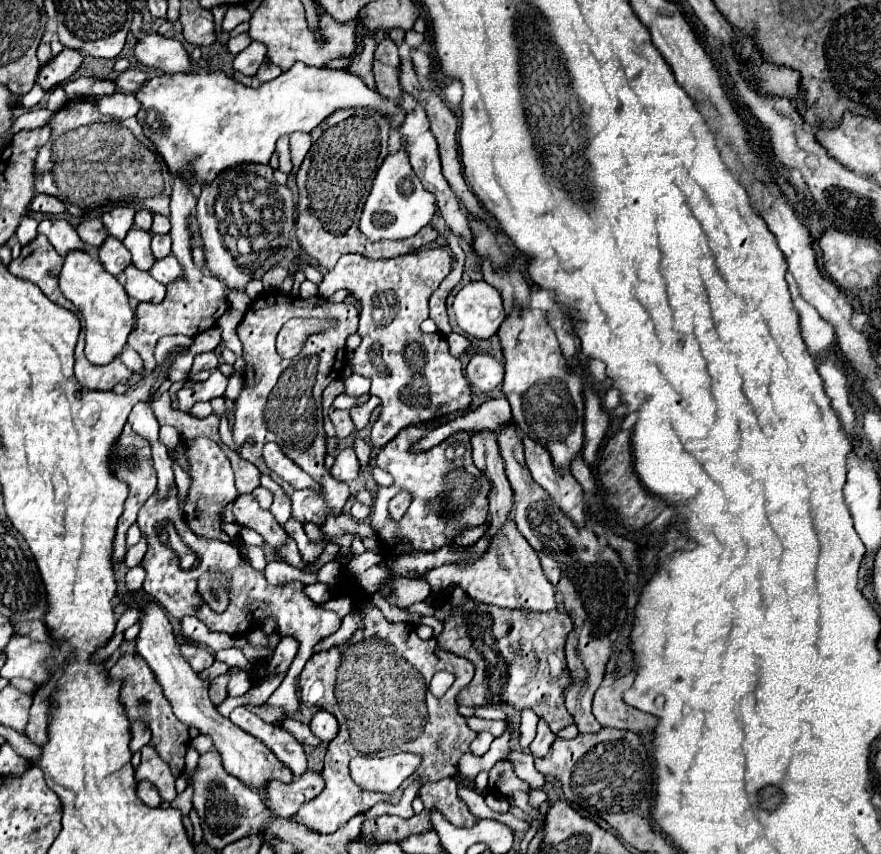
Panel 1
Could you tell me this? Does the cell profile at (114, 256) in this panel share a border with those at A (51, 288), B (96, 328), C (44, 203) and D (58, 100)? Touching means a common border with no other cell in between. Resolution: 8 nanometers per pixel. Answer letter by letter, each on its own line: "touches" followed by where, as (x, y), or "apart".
A: apart
B: touches (103, 267)
C: apart
D: apart

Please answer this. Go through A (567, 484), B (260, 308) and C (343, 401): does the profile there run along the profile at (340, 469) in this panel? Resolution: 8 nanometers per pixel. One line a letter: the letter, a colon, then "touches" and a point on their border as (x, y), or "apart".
A: apart
B: touches (334, 477)
C: apart

